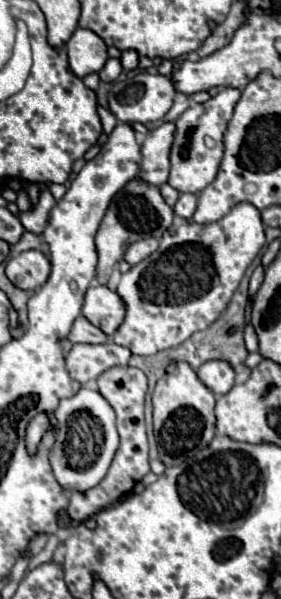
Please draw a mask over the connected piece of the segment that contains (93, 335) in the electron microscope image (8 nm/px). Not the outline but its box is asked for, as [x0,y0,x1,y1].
[68,315,108,345]

